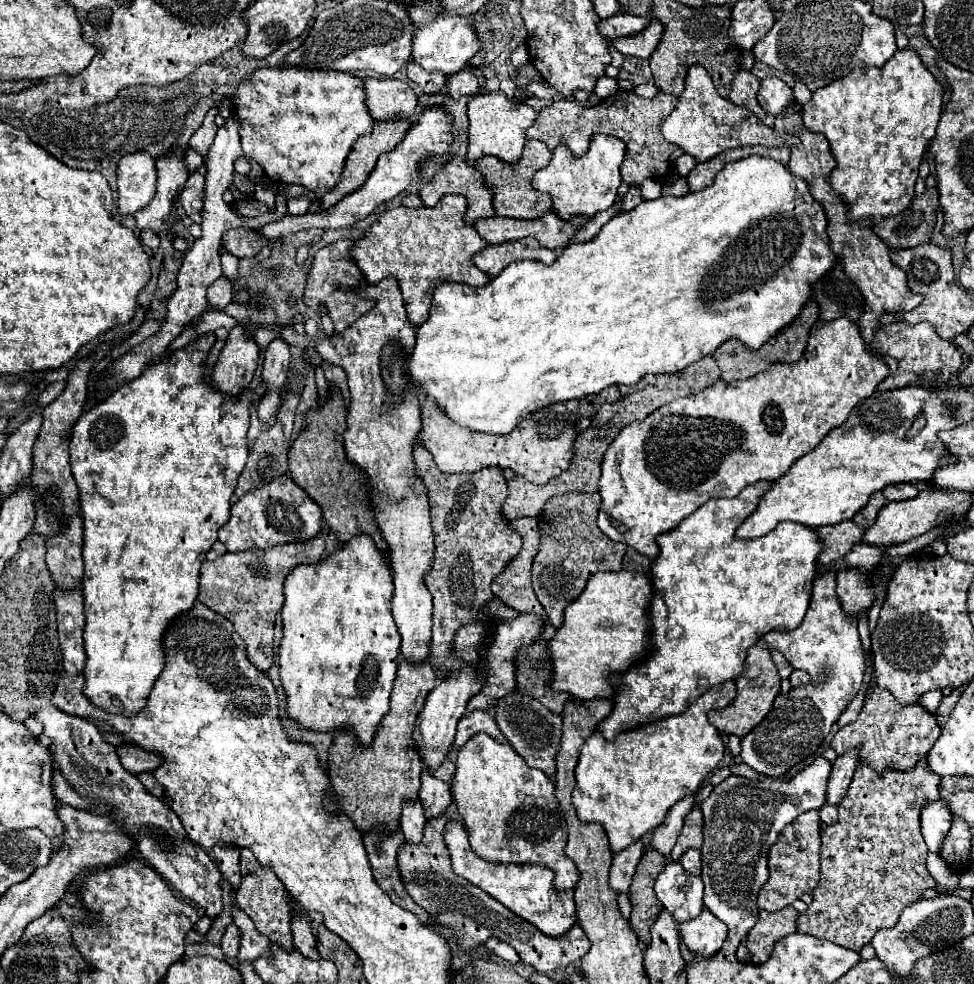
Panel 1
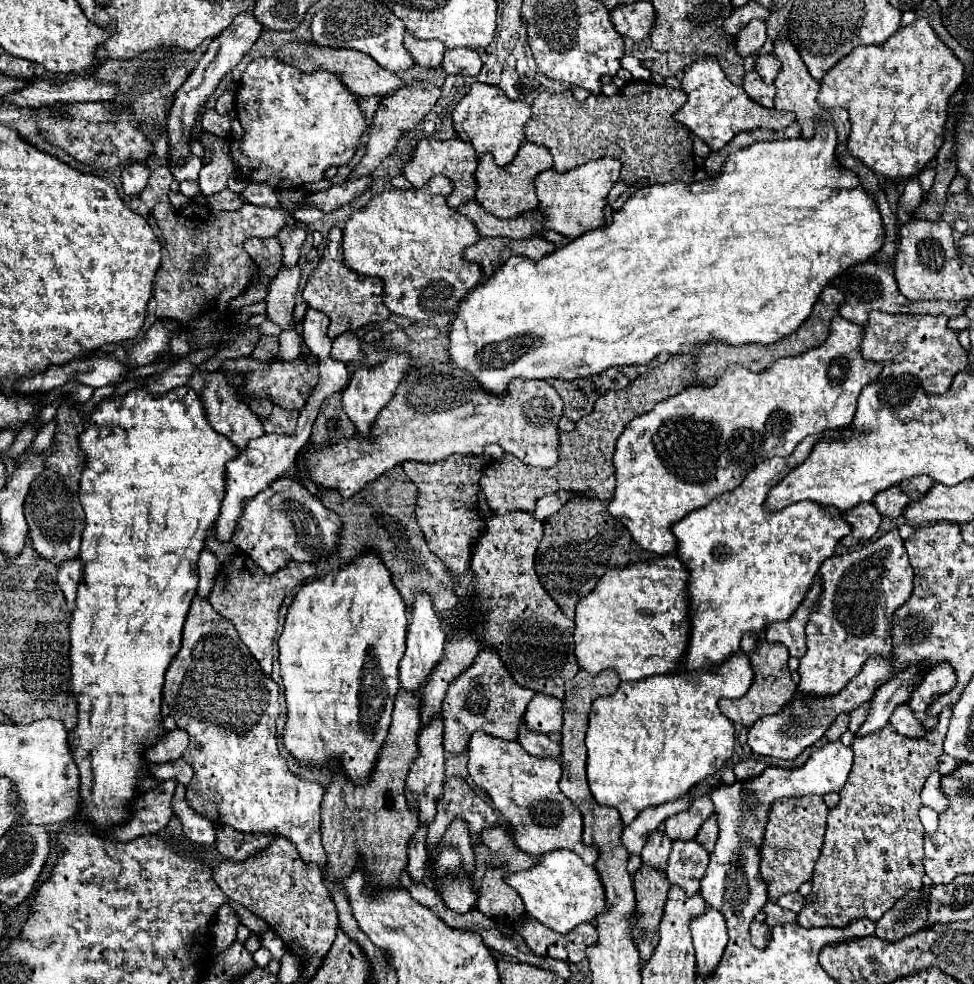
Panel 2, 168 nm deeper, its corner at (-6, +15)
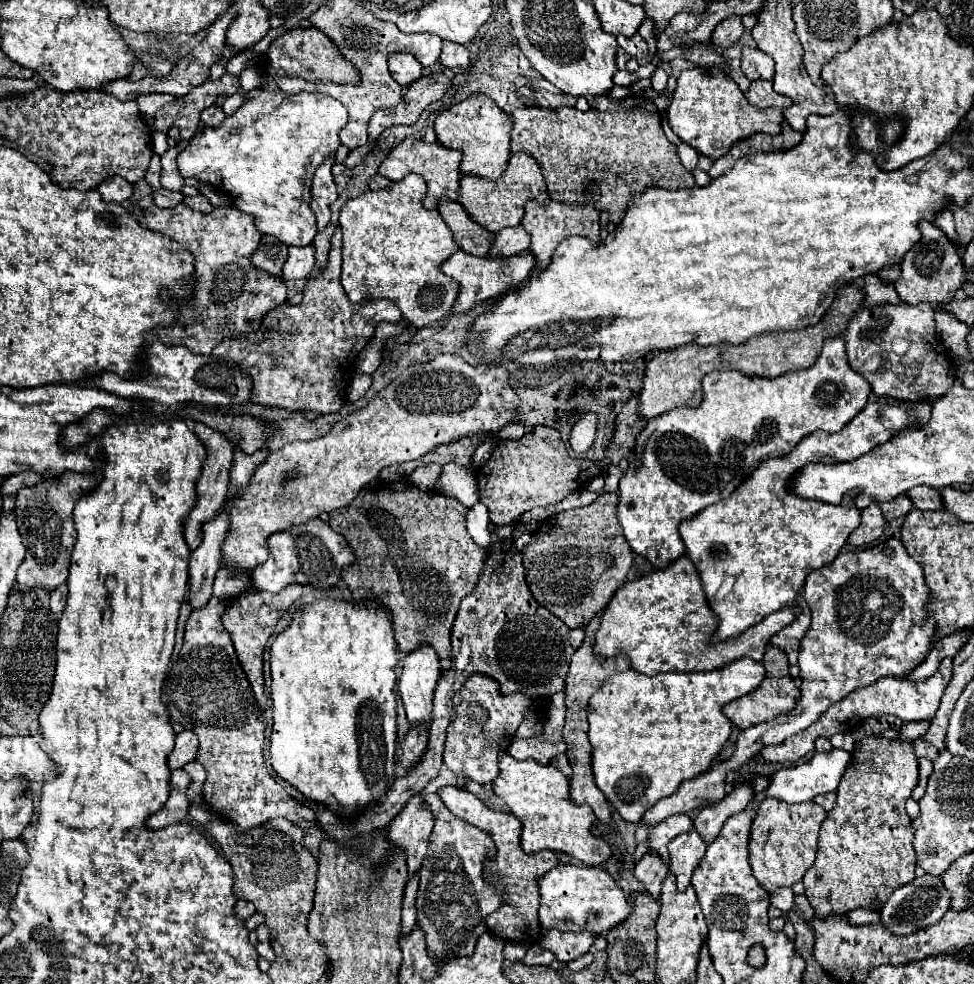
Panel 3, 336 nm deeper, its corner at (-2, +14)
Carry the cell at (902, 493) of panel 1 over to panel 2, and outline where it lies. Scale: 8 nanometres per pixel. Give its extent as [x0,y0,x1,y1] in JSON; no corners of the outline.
[898,477,934,499]

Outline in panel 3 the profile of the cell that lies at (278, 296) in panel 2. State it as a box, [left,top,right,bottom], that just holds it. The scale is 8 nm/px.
[282,246,314,282]

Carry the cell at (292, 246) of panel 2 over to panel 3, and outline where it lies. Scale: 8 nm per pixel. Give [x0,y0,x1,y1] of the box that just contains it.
[178,88,348,246]

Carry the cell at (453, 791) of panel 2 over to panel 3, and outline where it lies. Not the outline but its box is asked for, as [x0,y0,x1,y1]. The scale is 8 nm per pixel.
[416,794,504,960]

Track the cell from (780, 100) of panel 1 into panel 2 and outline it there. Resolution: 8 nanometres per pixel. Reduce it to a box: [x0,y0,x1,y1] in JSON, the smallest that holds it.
[756,55,782,85]

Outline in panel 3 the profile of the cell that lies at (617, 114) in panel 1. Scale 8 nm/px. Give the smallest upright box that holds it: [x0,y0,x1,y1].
[512,96,694,224]

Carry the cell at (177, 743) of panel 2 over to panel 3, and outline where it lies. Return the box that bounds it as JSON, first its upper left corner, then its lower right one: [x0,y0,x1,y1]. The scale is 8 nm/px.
[168,730,198,770]

